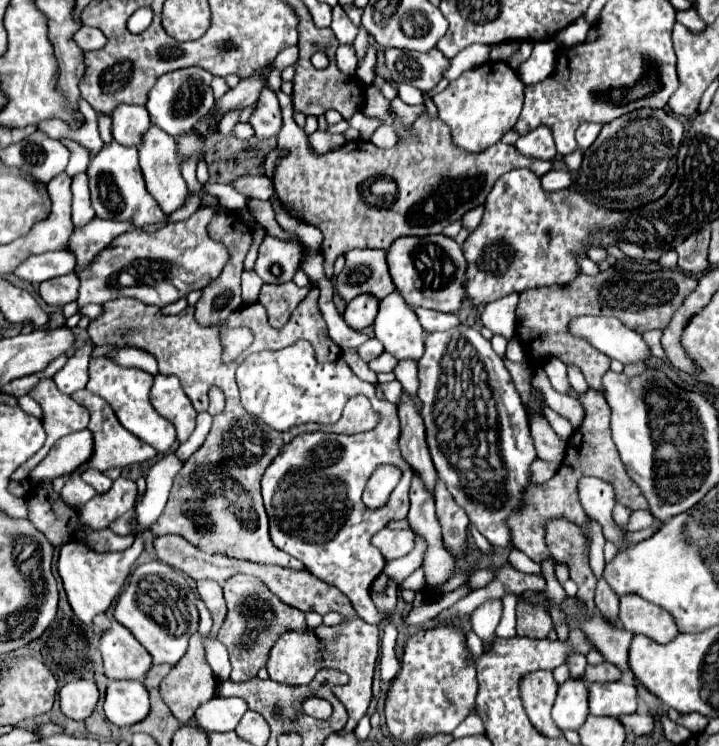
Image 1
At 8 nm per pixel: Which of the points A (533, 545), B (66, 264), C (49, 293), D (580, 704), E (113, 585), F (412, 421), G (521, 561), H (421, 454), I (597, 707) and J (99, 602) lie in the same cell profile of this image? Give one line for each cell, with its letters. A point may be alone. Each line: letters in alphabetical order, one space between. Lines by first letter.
A
B
C
D
E J
F H
G
I

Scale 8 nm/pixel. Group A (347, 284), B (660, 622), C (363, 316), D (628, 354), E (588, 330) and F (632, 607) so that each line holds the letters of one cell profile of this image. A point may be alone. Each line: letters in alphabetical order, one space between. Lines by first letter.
A
B F
C
D E

